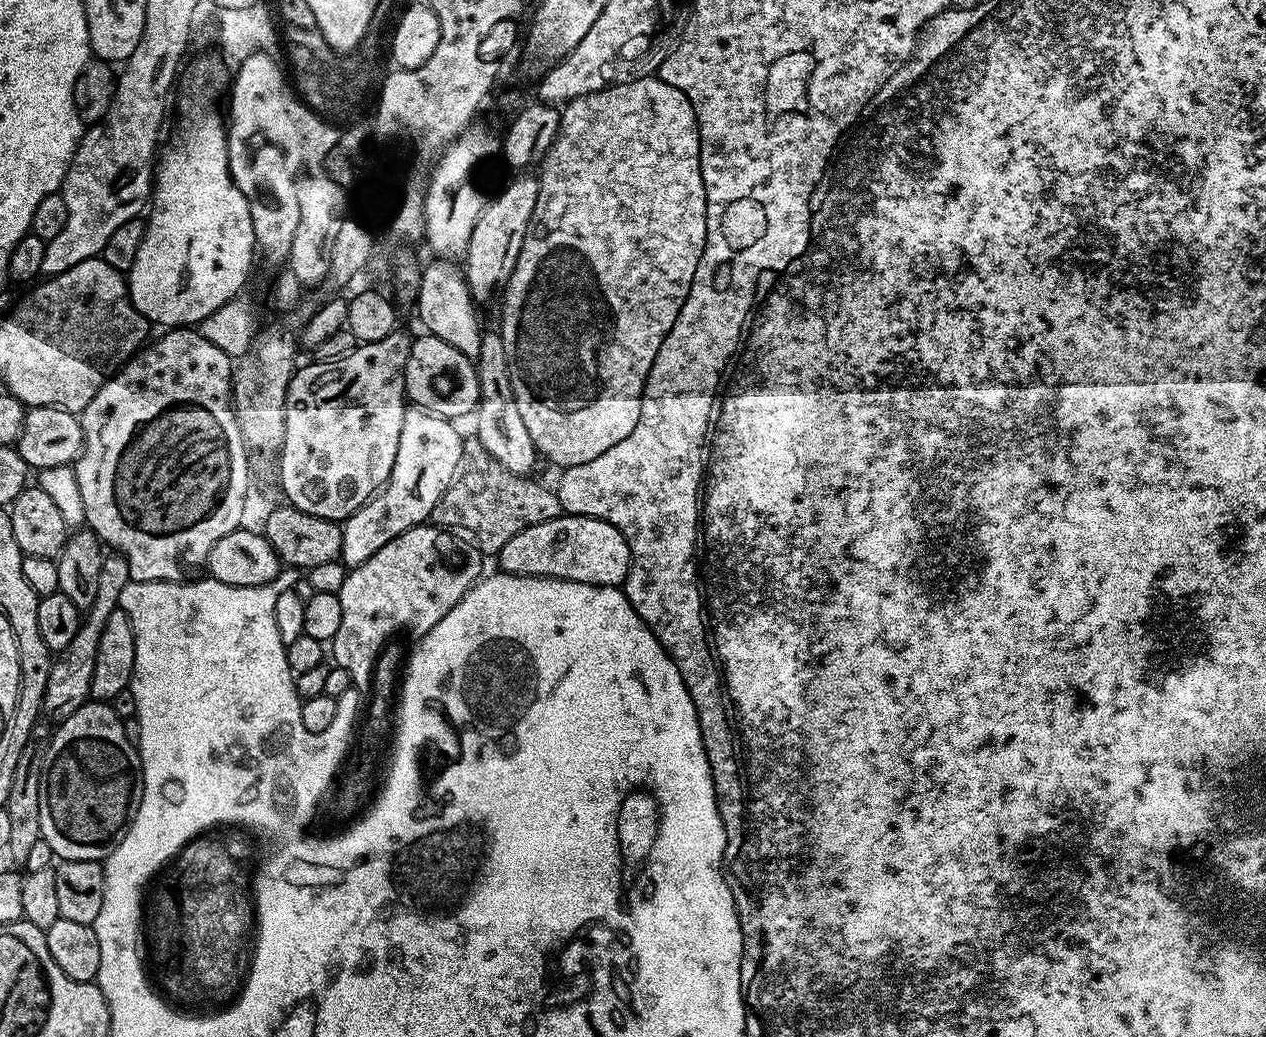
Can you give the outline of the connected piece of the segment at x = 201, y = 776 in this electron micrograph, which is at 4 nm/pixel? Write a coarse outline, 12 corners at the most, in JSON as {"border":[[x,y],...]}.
{"border":[[132,580],[144,790],[120,912],[202,823],[295,831],[344,724],[302,726],[262,586]]}

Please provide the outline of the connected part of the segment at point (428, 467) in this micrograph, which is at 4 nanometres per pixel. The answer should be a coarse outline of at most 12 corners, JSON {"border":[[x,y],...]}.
{"border":[[408,406],[394,470],[343,521],[353,568],[431,521],[464,456],[447,416]]}

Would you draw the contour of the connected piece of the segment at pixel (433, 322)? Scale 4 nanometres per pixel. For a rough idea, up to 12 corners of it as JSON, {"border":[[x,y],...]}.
{"border":[[453,262],[421,269],[414,306],[429,335],[477,357],[482,324]]}

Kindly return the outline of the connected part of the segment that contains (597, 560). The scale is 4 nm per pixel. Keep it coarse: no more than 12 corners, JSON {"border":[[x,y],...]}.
{"border":[[610,522],[526,526],[499,571],[614,588],[632,555]]}

